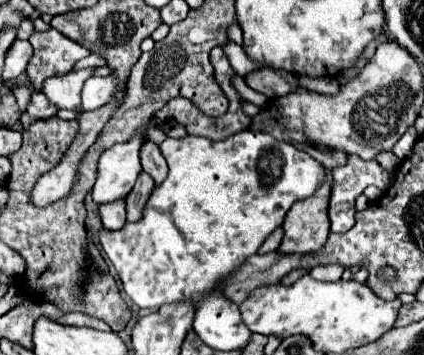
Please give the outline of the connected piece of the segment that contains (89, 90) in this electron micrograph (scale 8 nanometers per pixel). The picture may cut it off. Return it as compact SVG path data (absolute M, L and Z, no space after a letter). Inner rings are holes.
M115 75L89 78L89 81L85 81L83 91L81 91L83 109L90 111L107 105L115 97L117 89L127 89L127 81L119 83L119 79Z

